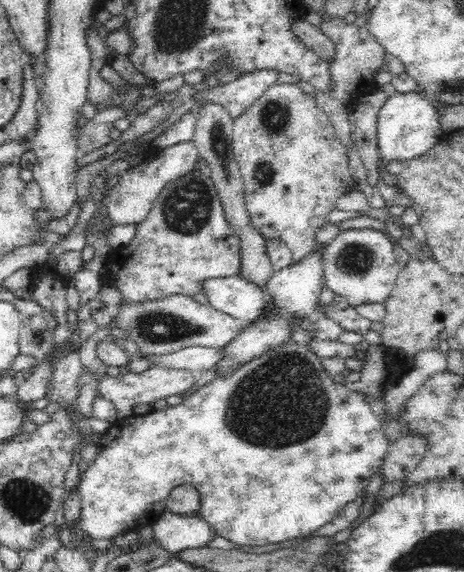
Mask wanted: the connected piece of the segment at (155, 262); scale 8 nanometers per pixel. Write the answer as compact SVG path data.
M197 166L192 173L166 184L150 213L136 226L135 236L130 243L113 250L106 259L107 284L113 285L120 292L123 301L140 303L148 299L160 299L172 293L193 296L201 291L205 279L239 275L239 239L231 233L211 177L203 175Z

